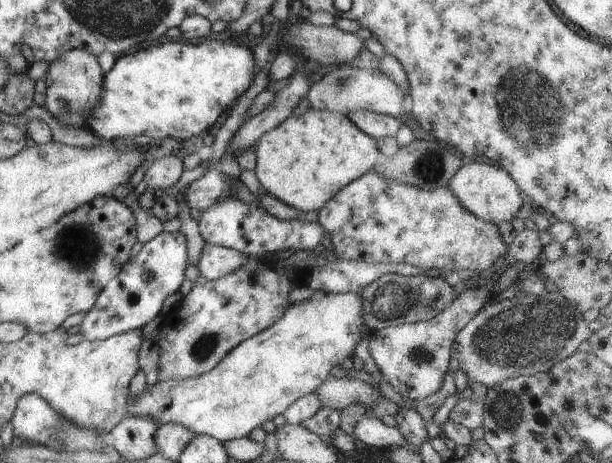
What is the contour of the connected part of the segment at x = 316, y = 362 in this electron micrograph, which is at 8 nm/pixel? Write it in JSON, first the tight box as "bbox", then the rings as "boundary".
{"bbox":[126,291,370,443],"boundary":[[[322,291],[314,292],[310,298],[294,302],[284,309],[280,319],[260,333],[241,341],[228,351],[216,367],[188,379],[166,379],[145,387],[126,407],[128,416],[150,417],[160,424],[176,423],[192,429],[192,433],[210,435],[221,443],[248,436],[254,427],[283,414],[298,397],[313,392],[329,376],[333,366],[340,365],[344,358],[351,357],[362,333],[370,333],[362,315],[362,299],[359,293],[338,294]]]}

